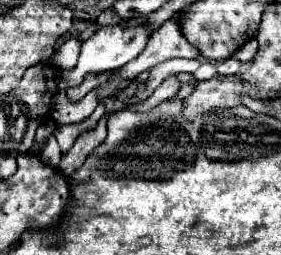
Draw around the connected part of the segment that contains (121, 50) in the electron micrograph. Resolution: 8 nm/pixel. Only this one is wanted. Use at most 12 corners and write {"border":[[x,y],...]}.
{"border":[[147,23],[99,27],[61,87],[115,71],[145,49]]}

